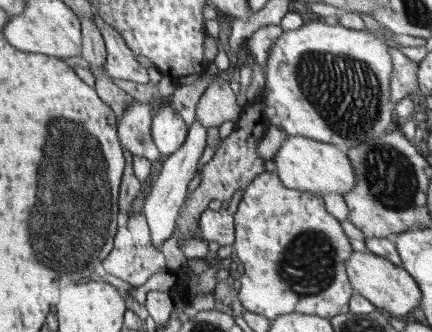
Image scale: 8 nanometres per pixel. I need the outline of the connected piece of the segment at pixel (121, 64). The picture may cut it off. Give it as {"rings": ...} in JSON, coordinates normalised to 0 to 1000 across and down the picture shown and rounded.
{"rings":[[[236,60],[227,63],[225,81],[236,87],[234,99],[248,145],[248,178],[238,193],[243,220],[259,235],[301,241],[319,253],[345,247],[338,205],[319,190],[313,157],[296,145],[282,105]]]}

